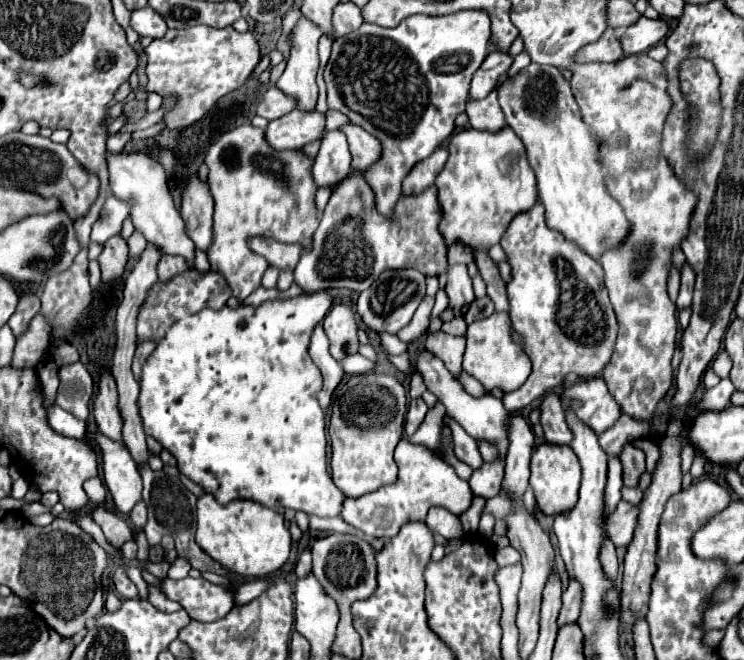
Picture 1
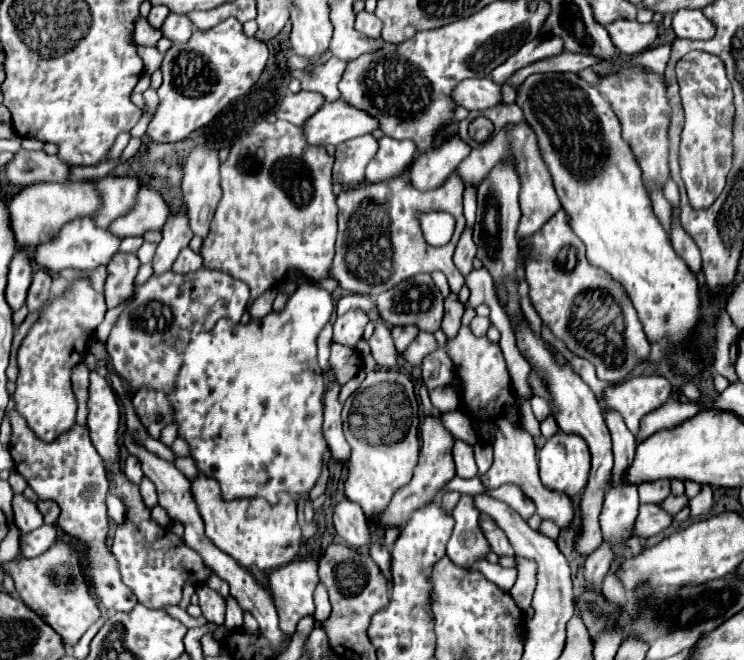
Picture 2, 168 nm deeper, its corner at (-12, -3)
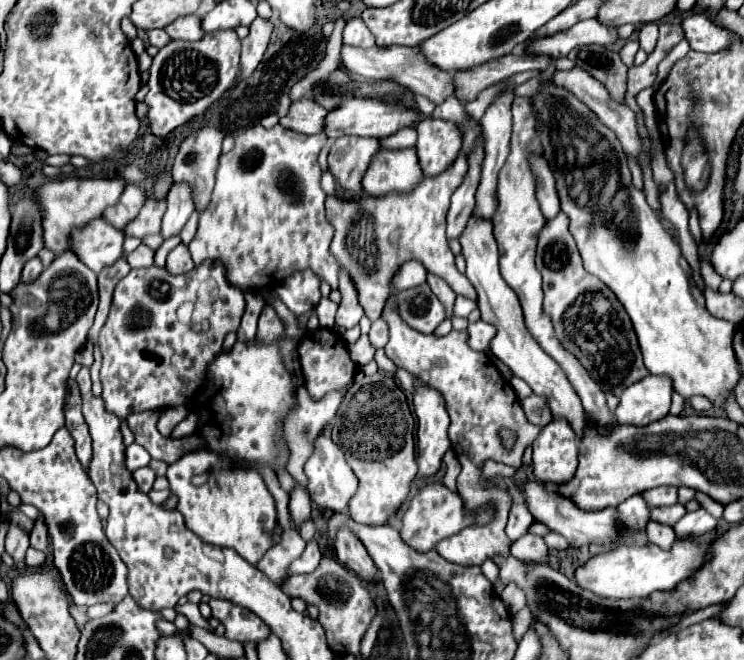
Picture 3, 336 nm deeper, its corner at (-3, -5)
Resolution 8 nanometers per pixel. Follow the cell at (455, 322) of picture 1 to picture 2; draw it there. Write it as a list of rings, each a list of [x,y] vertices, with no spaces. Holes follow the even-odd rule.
[[[474,317],[472,323],[470,323],[470,329],[472,329],[472,333],[476,337],[482,337],[482,335],[486,335],[488,325],[490,325],[490,319],[488,317]]]

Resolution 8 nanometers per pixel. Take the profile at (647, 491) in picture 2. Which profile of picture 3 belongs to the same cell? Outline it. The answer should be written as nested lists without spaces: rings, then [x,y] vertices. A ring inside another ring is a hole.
[[[659,487],[659,489],[649,489],[643,493],[645,501],[651,507],[665,507],[665,505],[675,505],[677,503],[677,487]]]

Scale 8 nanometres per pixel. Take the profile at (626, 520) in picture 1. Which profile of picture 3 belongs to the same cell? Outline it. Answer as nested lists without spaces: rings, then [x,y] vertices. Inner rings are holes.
[[[675,503],[671,507],[653,507],[651,509],[651,519],[659,521],[659,523],[665,523],[665,525],[675,525],[679,521],[679,517],[683,517],[685,513],[687,513],[685,505]]]

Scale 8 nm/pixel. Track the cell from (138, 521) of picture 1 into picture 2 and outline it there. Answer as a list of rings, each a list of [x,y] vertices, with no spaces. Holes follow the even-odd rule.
[[[144,479],[144,483],[140,483],[140,495],[142,495],[142,501],[148,509],[154,509],[158,505],[156,489],[154,489],[154,483],[150,479]]]

